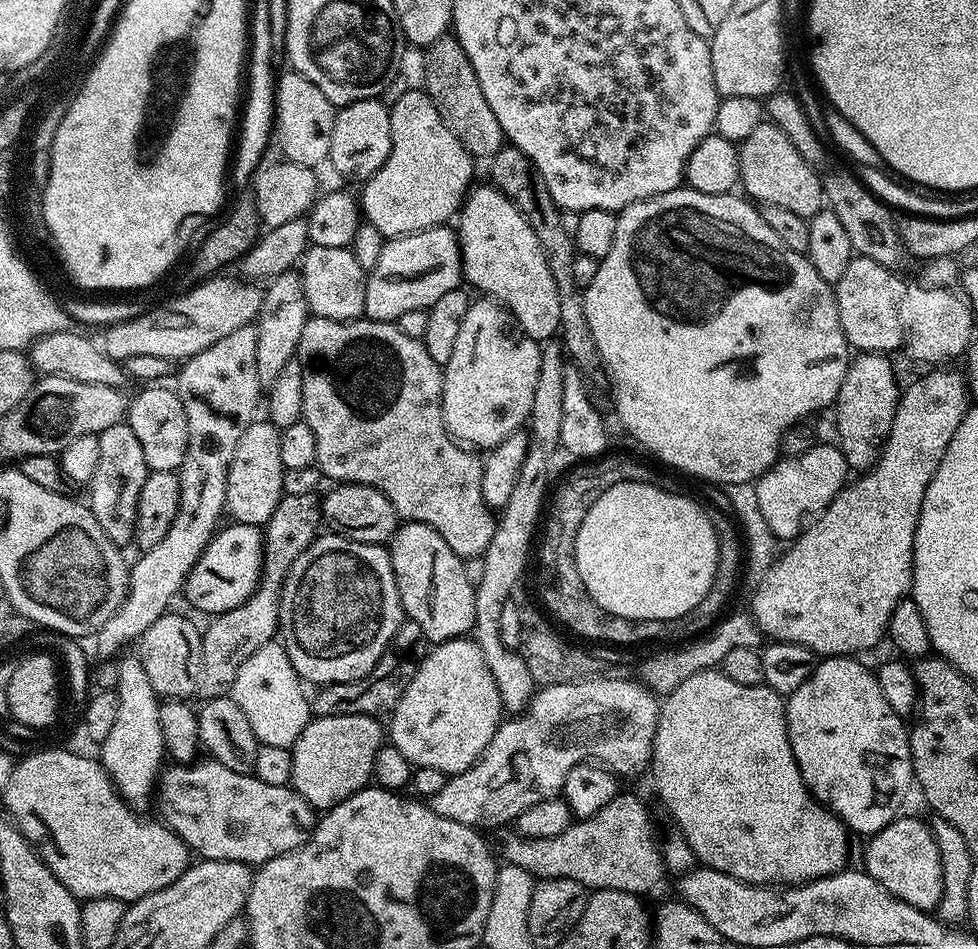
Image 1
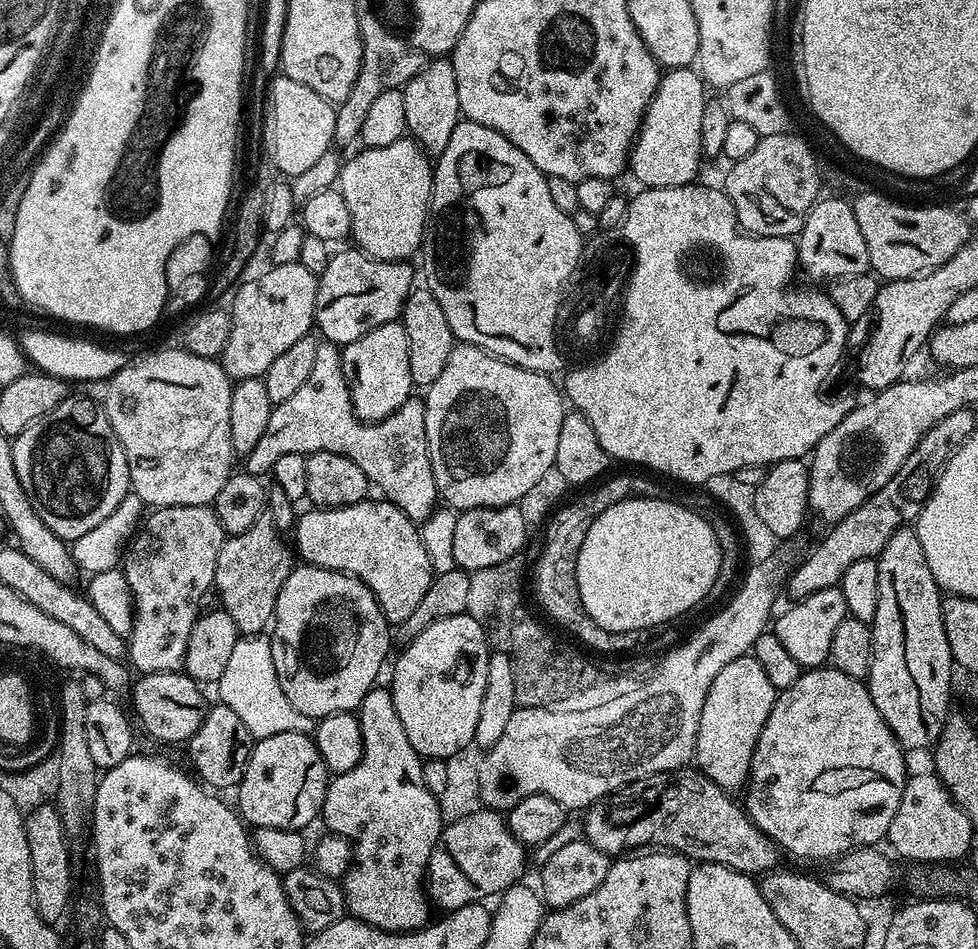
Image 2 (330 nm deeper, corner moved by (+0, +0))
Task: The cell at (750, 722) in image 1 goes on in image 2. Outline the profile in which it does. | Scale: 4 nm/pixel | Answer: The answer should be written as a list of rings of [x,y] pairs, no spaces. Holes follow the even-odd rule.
[[[751,654],[722,666],[714,682],[710,682],[710,694],[706,694],[698,726],[694,764],[706,778],[710,778],[710,782],[725,792],[732,794],[735,788],[743,789],[747,785],[758,734],[762,734],[762,726],[777,695],[778,690],[770,678],[766,678],[766,670],[758,666]]]

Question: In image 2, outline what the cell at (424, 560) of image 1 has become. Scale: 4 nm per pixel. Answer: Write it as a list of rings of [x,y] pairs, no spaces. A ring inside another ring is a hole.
[[[383,498],[372,499],[341,508],[316,506],[313,512],[301,511],[295,517],[294,552],[303,563],[357,576],[374,594],[389,625],[399,626],[430,590],[434,569],[414,521],[398,505]]]

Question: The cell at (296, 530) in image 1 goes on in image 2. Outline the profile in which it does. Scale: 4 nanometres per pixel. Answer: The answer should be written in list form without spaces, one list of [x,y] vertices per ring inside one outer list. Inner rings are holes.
[[[261,518],[250,530],[228,536],[218,554],[214,592],[220,595],[222,611],[234,618],[240,636],[259,636],[273,623],[278,594],[294,567],[293,549],[284,545],[283,538],[270,519]]]

